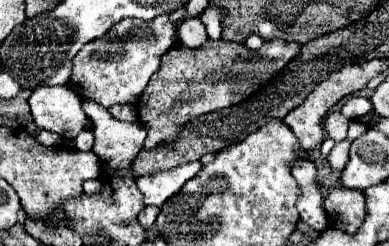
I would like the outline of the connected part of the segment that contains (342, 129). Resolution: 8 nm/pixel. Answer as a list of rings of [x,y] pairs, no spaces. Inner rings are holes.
[[[330,112],[324,121],[324,129],[328,137],[335,142],[340,142],[347,137],[349,123],[350,120],[340,112]],[[338,118],[340,118],[340,122],[338,122]]]

